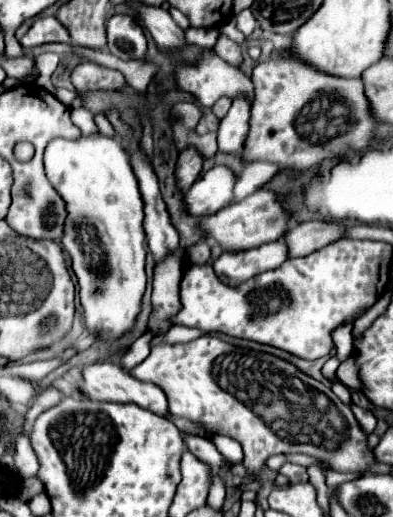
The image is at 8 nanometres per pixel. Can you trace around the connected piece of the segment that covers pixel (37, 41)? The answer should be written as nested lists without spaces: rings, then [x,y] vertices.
[[[43,17],[33,23],[33,27],[19,39],[23,47],[39,47],[43,43],[69,43],[69,31],[55,17]]]

